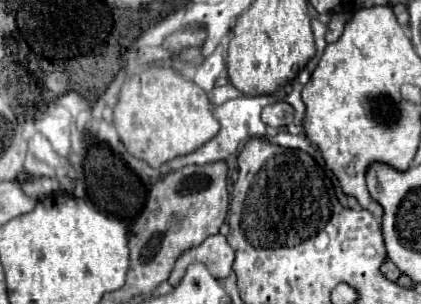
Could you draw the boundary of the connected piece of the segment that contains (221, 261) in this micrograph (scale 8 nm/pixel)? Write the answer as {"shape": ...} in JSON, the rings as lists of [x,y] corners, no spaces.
{"shape":[[[211,235],[211,237],[207,237],[201,245],[189,249],[187,253],[183,253],[183,255],[177,259],[177,263],[175,263],[173,271],[171,271],[169,283],[171,283],[173,287],[177,287],[179,281],[183,279],[187,267],[189,267],[191,263],[195,263],[195,261],[203,263],[203,265],[211,271],[211,275],[213,275],[215,279],[225,279],[225,277],[231,273],[233,259],[235,259],[235,251],[229,247],[227,239],[225,239],[223,235]]]}

